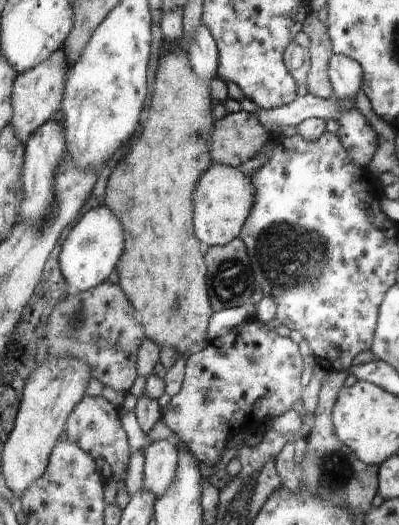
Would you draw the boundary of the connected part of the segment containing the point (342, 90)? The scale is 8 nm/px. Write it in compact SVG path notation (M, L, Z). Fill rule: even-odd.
M333 53L328 64L328 76L334 98L355 100L357 93L361 91L363 84L361 65L348 56Z

